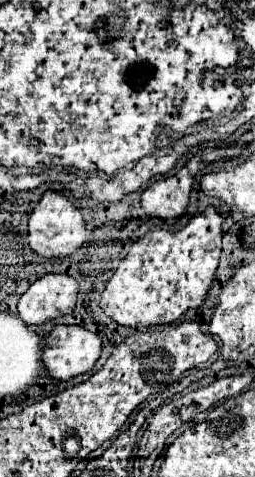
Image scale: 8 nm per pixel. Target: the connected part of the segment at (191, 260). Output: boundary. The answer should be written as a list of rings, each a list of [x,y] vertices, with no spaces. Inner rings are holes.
[[[209,207],[203,215],[191,217],[177,233],[153,229],[135,241],[101,295],[99,305],[105,315],[119,325],[139,329],[175,323],[189,309],[201,307],[219,265],[221,225],[223,215]]]

